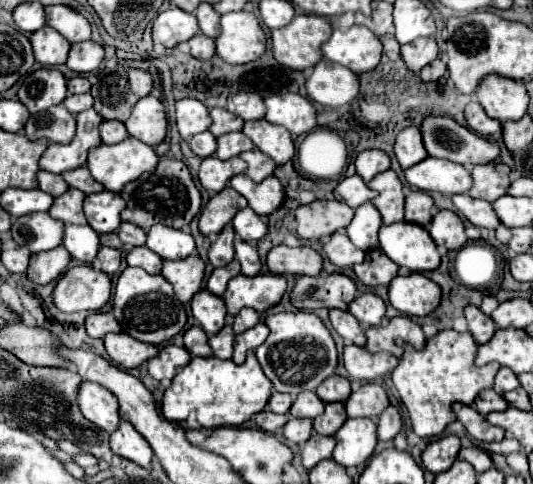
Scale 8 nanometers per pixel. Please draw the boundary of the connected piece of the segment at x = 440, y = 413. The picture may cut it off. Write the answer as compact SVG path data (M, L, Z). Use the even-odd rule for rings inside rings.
M453 329L439 331L435 337L427 339L425 349L415 351L411 347L405 349L403 357L399 359L399 365L391 373L393 385L399 391L399 397L403 405L409 411L411 427L415 435L419 437L437 437L443 433L443 429L455 421L455 413L451 411L451 405L455 401L471 405L479 391L493 385L493 377L499 363L491 363L485 367L475 367L473 359L477 355L477 343L473 335L457 333Z

